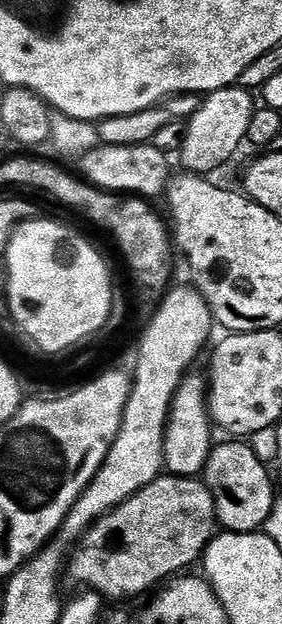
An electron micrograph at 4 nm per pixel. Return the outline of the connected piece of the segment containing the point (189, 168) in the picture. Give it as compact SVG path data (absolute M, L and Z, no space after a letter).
M240 86L224 88L223 90L215 90L208 93L202 99L199 110L194 116L190 116L185 124L185 137L179 149L179 157L181 156L181 164L186 173L189 174L213 174L216 168L221 168L237 151L241 148L241 143L246 143L249 135L249 126L251 118L255 111L255 103L253 104L254 93L250 89Z

